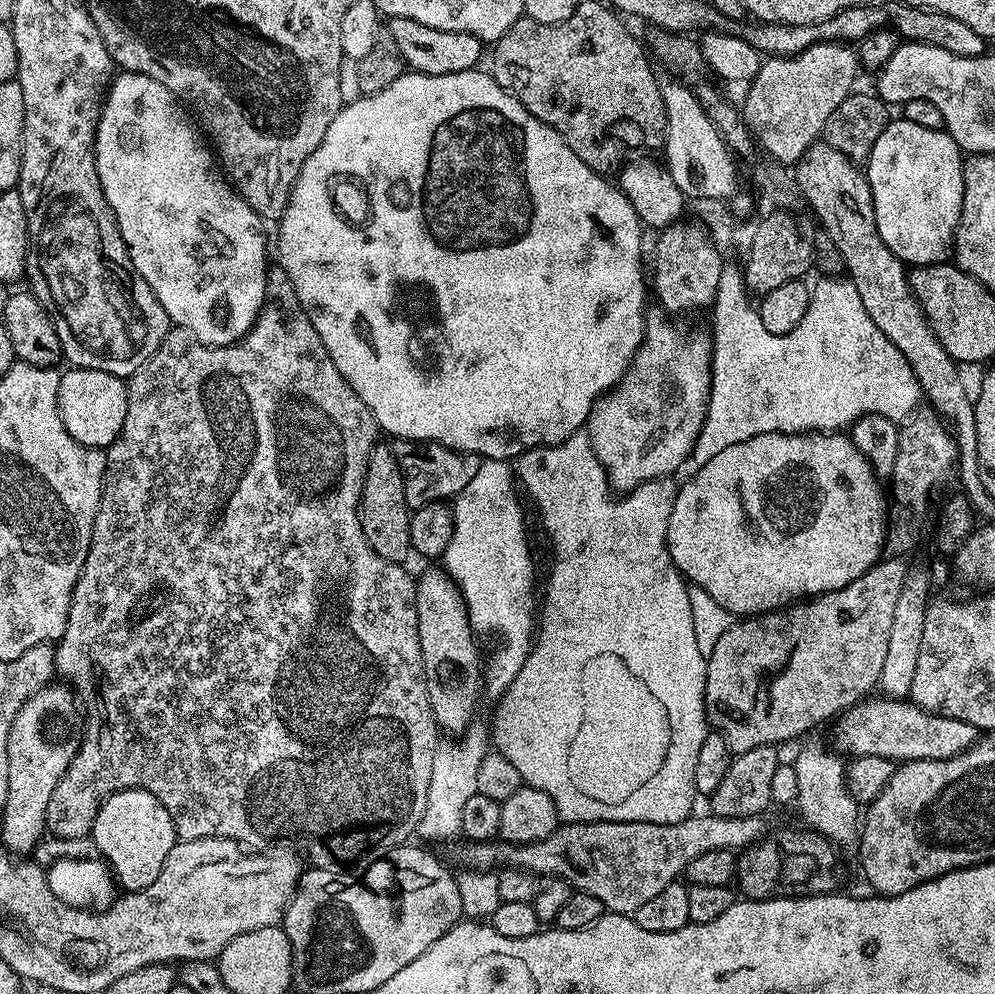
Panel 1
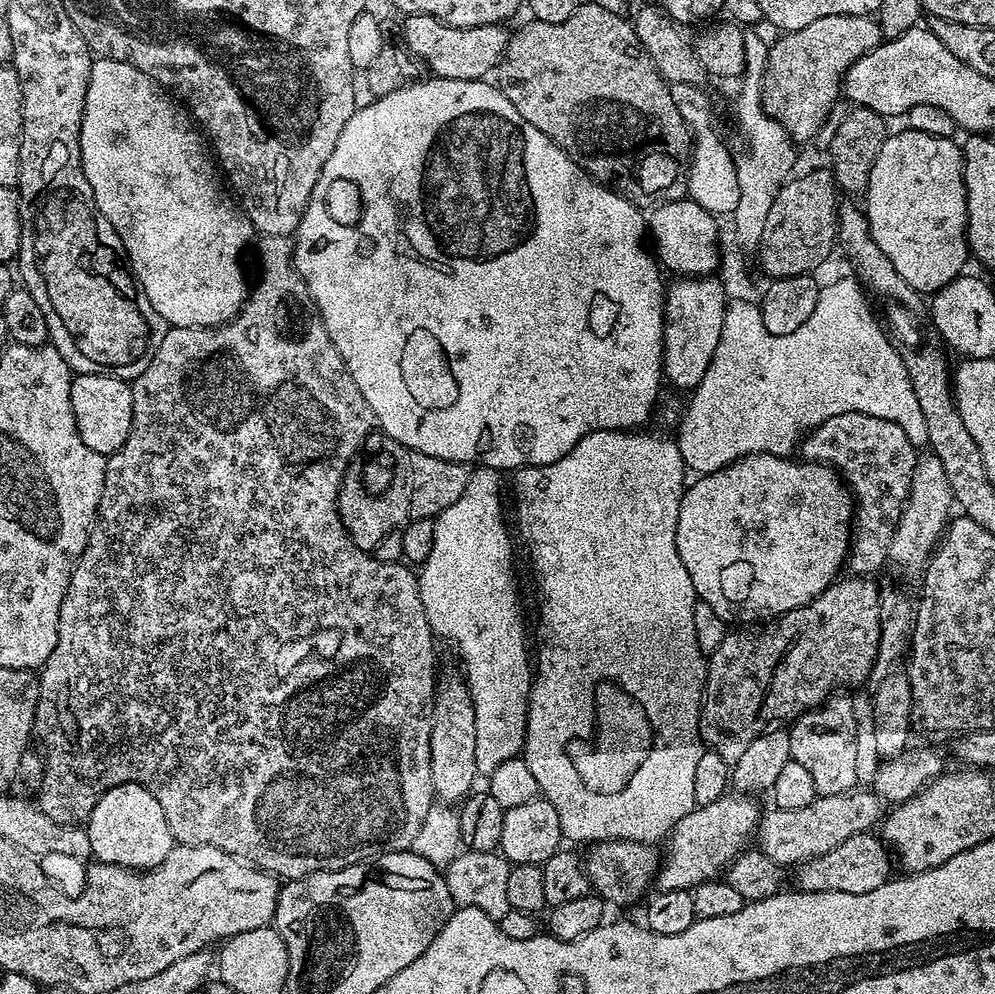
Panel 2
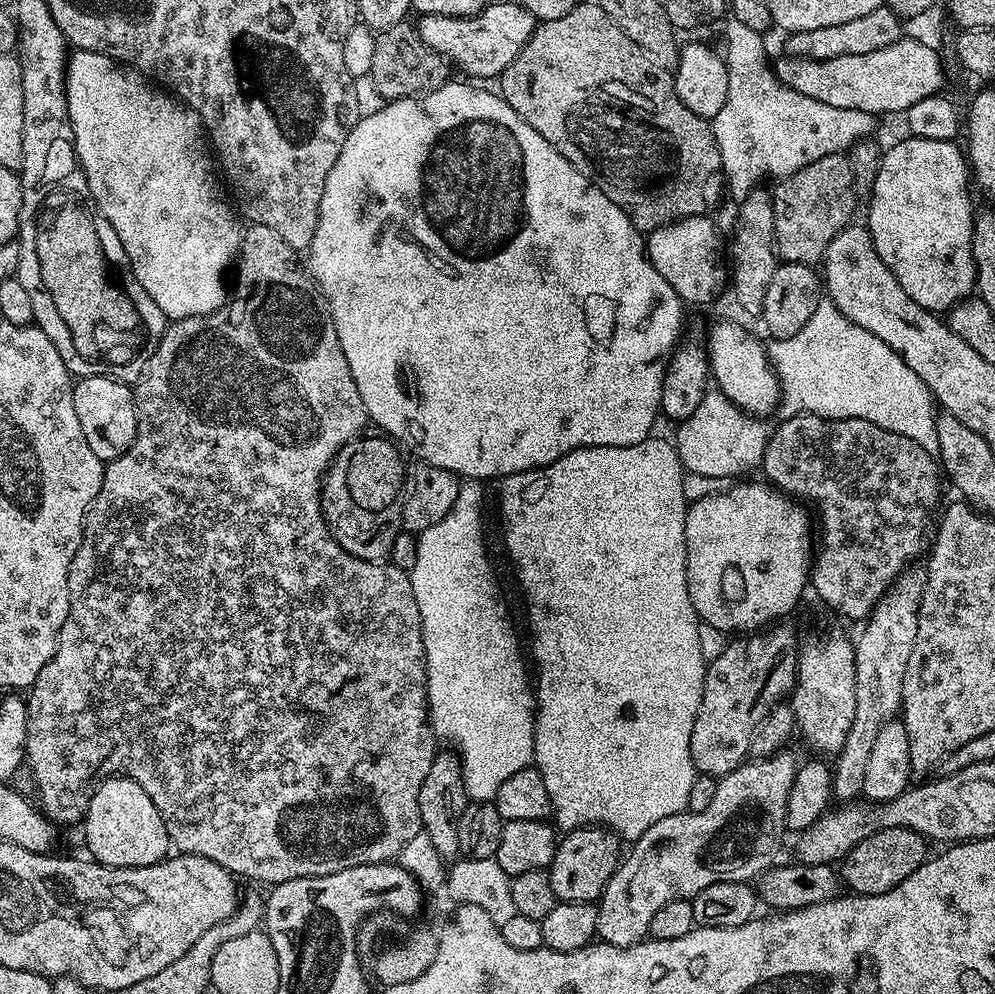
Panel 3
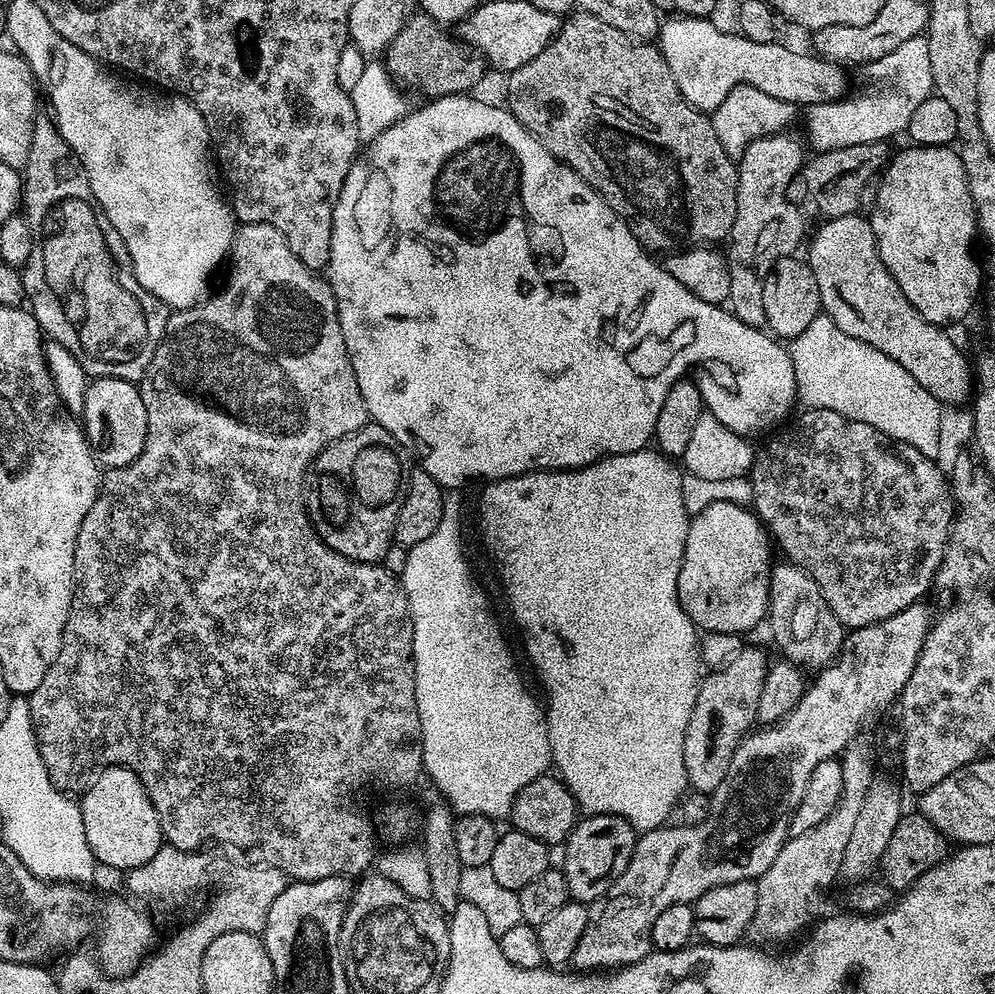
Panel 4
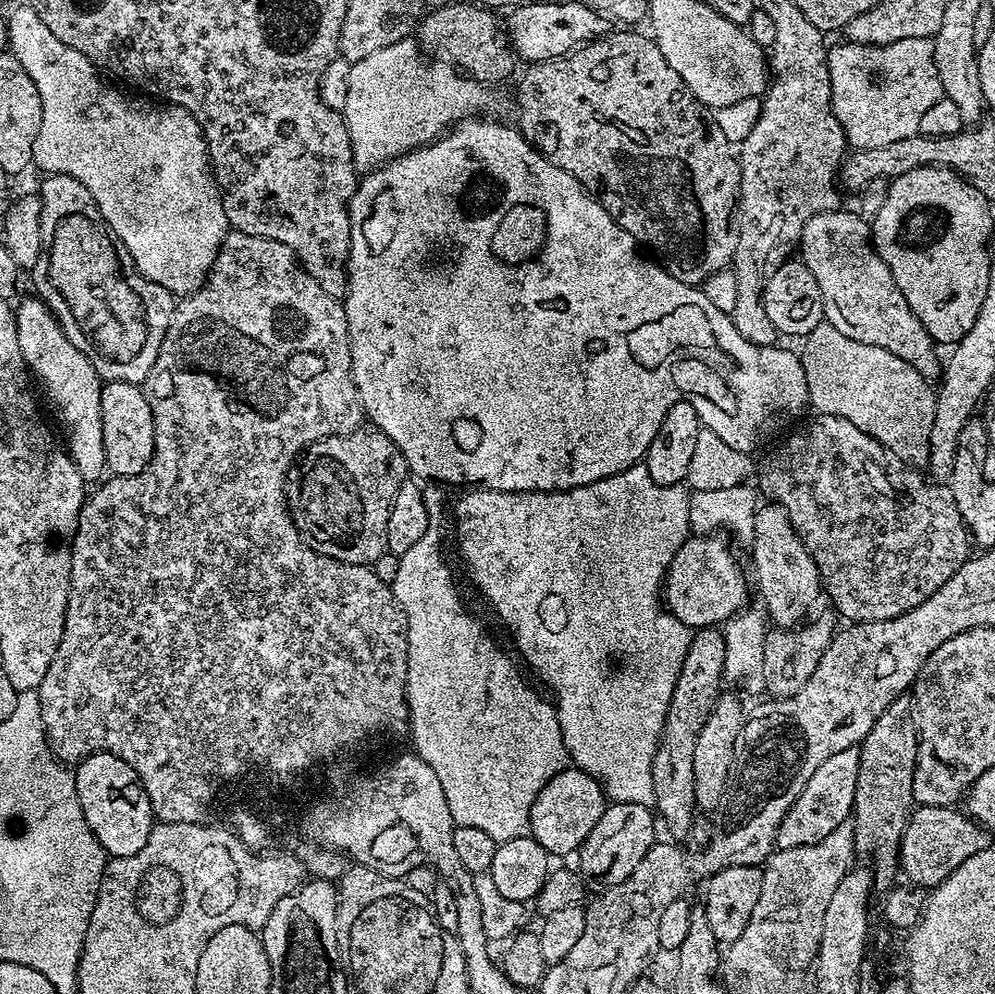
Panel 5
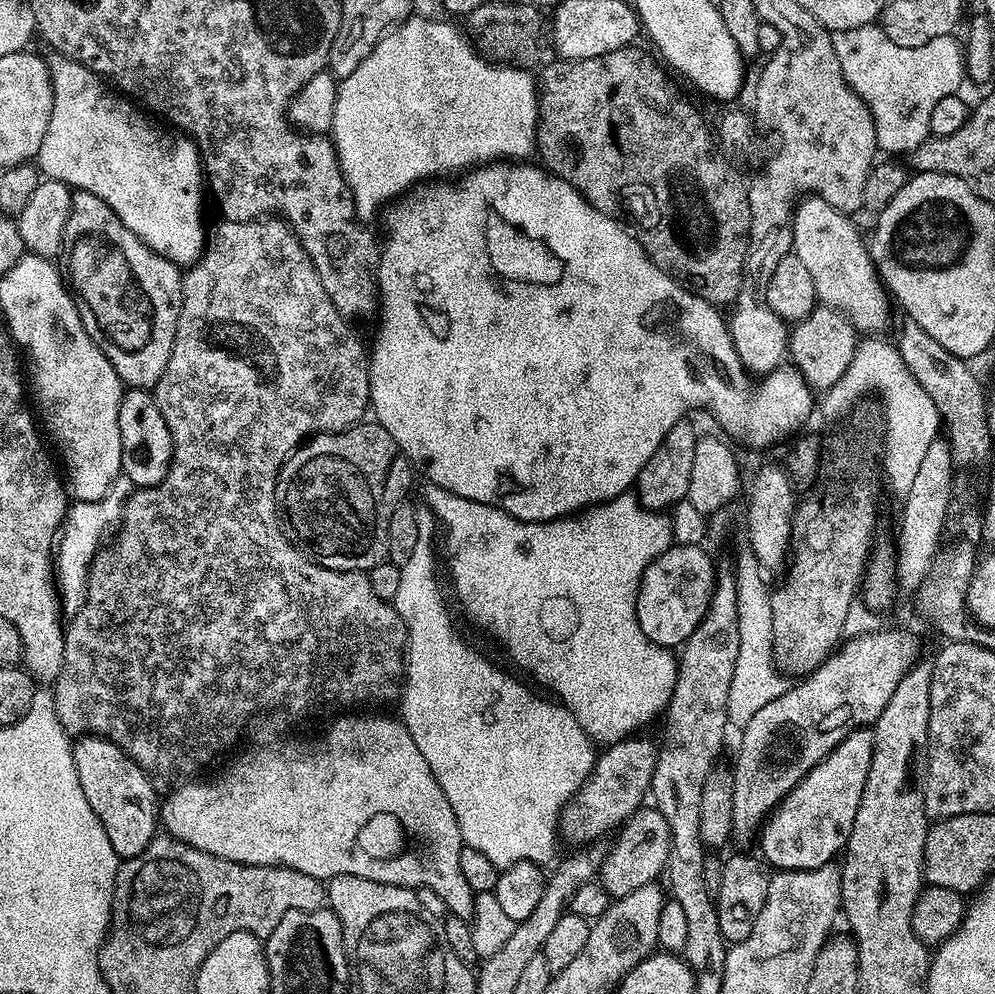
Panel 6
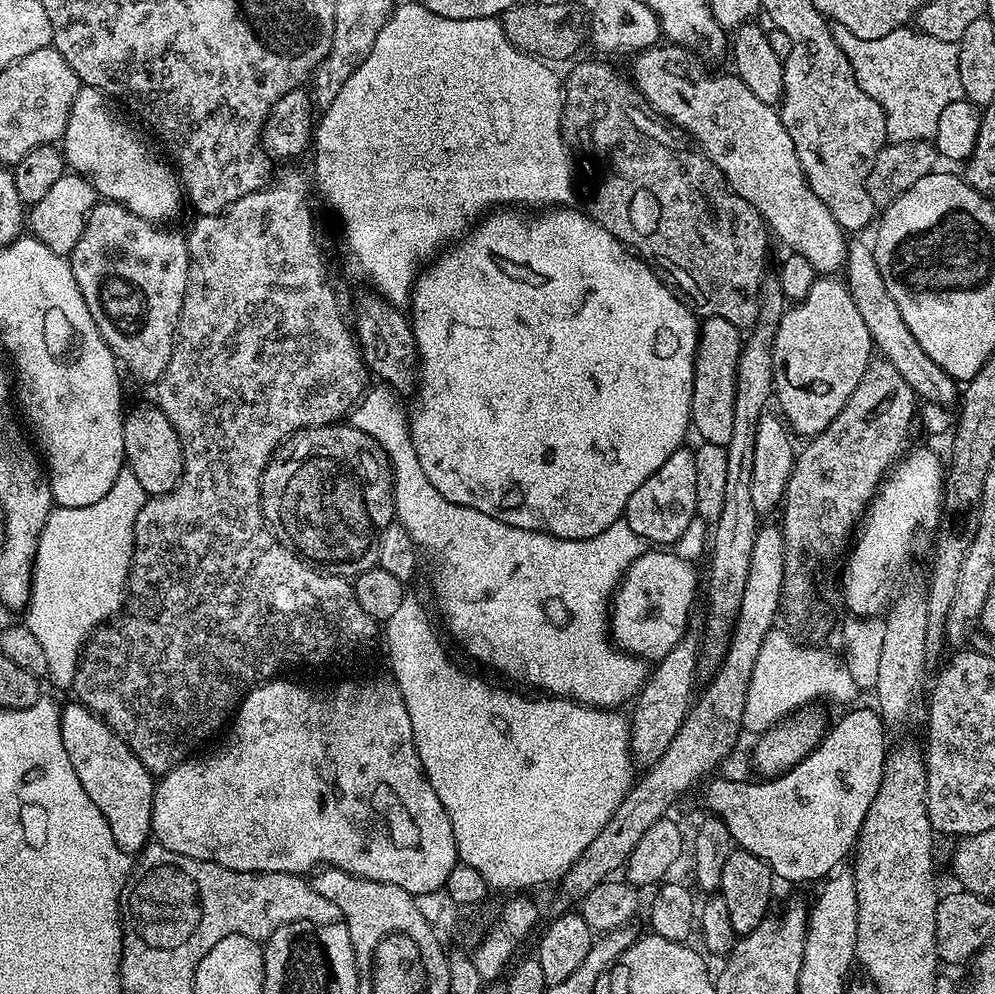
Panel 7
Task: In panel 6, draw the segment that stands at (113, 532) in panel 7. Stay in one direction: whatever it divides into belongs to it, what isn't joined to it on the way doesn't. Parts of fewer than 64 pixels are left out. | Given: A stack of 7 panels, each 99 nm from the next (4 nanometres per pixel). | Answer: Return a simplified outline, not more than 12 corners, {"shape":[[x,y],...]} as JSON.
{"shape":[[117,476],[101,500],[69,507],[54,544],[65,613],[84,604],[88,565],[134,486]]}

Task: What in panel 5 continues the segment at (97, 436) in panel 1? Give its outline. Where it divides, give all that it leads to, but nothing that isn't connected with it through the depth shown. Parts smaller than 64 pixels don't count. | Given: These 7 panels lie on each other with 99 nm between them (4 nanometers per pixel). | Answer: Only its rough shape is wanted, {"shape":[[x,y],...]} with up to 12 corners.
{"shape":[[102,387],[102,438],[112,476],[142,474],[156,452],[145,389]]}

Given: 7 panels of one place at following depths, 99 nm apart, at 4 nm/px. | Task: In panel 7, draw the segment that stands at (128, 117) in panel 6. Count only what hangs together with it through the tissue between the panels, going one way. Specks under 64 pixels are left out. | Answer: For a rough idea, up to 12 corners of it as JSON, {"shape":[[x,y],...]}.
{"shape":[[82,86],[64,163],[147,220],[179,214],[173,165]]}

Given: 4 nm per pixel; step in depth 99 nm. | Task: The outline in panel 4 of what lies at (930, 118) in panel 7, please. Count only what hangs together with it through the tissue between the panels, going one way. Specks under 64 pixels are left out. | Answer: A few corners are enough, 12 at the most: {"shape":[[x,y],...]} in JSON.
{"shape":[[923,35],[863,65],[869,92],[813,104],[816,152],[891,141],[933,95]]}

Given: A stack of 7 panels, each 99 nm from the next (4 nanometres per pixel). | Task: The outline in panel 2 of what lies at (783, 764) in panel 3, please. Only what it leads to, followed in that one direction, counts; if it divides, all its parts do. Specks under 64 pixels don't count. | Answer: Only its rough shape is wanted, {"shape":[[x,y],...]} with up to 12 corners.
{"shape":[[725,794],[666,837],[655,887],[717,879],[753,843],[762,808]]}

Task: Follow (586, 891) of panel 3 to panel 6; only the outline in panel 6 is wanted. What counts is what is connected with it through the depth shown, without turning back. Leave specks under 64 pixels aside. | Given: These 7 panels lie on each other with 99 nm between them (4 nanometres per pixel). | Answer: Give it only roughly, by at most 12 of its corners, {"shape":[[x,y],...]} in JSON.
{"shape":[[641,806],[604,853],[599,883],[619,898],[668,867],[670,826]]}

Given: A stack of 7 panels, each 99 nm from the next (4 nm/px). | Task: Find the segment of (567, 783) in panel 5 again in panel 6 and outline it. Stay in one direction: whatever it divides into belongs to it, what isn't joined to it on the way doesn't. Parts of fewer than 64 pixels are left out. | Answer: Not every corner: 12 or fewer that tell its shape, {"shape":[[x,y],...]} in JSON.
{"shape":[[633,734],[599,753],[560,812],[572,846],[599,841],[645,803],[655,743]]}

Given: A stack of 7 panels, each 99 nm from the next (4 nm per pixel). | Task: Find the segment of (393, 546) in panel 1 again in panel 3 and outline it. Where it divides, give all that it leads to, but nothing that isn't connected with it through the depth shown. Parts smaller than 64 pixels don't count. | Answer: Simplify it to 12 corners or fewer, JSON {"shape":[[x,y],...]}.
{"shape":[[387,434],[355,436],[322,477],[330,534],[380,562],[402,530],[406,463]]}

